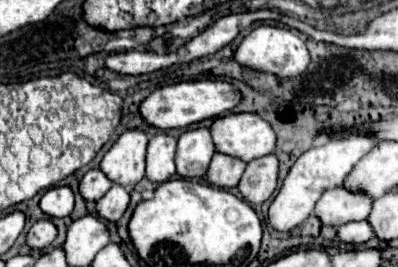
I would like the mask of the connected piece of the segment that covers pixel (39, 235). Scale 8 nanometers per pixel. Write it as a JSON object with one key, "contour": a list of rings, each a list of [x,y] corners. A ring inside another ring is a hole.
{"contour":[[[38,220],[30,230],[28,230],[28,246],[30,248],[46,248],[54,242],[58,230],[50,220]]]}

